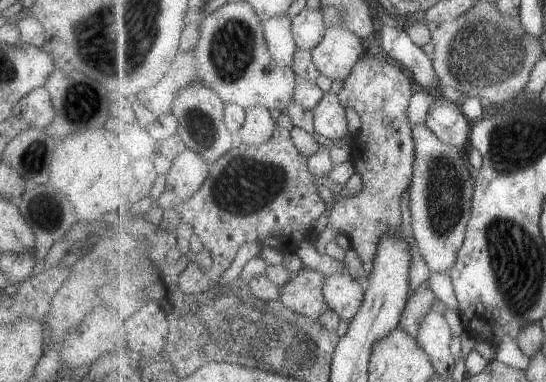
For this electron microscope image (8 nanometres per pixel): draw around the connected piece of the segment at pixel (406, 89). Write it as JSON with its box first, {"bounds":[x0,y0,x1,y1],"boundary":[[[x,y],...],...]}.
{"bounds":[328,56,417,274],"boundary":[[[363,56],[339,94],[344,106],[353,107],[362,118],[362,127],[352,142],[352,160],[364,187],[360,194],[335,202],[328,222],[338,233],[348,234],[369,274],[375,271],[382,237],[391,229],[402,230],[402,198],[416,172],[415,128],[409,110],[417,88],[415,78],[402,64]]]}

